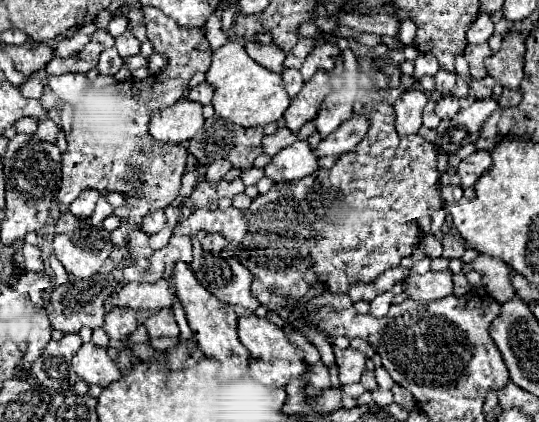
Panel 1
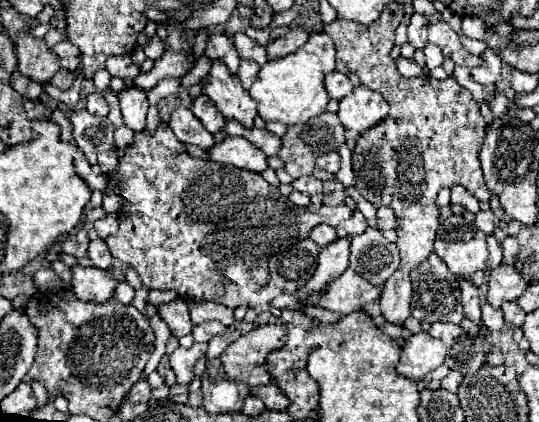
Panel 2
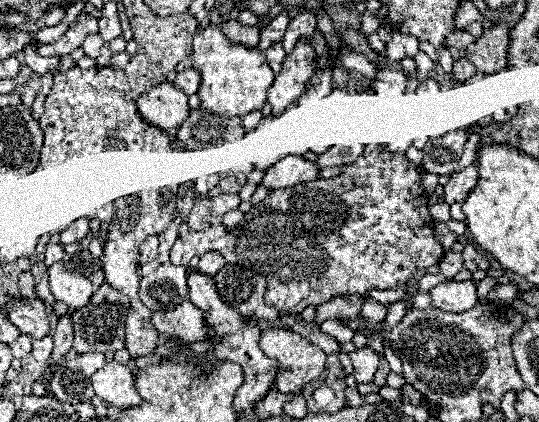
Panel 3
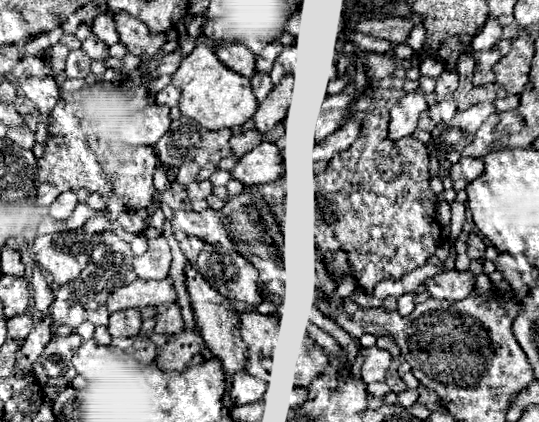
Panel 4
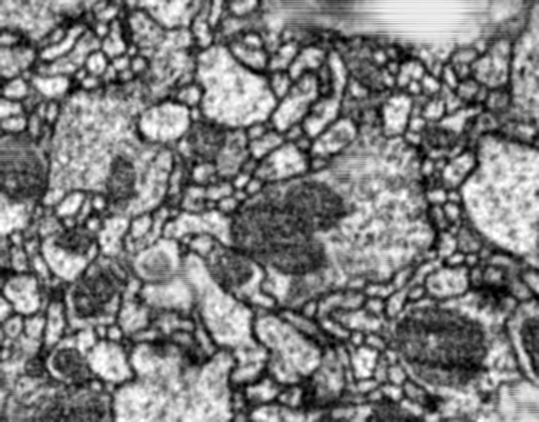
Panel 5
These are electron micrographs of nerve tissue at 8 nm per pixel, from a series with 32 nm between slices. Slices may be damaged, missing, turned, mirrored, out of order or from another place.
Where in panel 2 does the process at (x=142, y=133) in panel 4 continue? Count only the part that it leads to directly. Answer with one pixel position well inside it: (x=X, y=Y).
(x=365, y=108)

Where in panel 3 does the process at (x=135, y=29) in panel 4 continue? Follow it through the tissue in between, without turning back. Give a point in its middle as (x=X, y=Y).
(x=91, y=124)

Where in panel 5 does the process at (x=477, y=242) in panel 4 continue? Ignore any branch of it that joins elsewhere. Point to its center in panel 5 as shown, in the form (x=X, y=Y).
(x=468, y=243)

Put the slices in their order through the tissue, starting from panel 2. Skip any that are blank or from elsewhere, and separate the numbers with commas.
2, 3, 5, 1, 4

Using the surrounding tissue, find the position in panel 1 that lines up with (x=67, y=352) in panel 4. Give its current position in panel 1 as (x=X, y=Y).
(x=67, y=356)

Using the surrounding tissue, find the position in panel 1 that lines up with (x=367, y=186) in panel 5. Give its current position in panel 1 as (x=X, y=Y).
(x=381, y=183)

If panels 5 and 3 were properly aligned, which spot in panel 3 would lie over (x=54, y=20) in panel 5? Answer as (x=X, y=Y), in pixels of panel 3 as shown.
(x=49, y=2)

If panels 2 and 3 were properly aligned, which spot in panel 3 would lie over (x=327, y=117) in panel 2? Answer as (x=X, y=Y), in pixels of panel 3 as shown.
(x=200, y=113)

